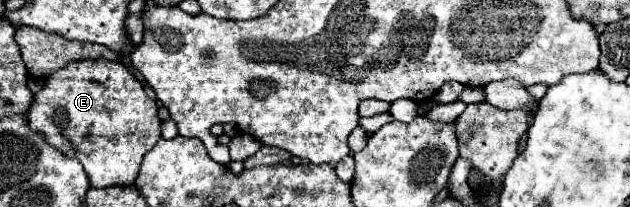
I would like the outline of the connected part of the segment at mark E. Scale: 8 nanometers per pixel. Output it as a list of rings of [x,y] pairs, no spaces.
[[[77,61],[55,71],[35,95],[33,105],[27,115],[29,127],[45,137],[45,141],[61,151],[63,155],[77,159],[91,181],[91,187],[111,187],[111,185],[133,185],[139,173],[143,155],[153,149],[161,139],[161,119],[157,117],[157,103],[147,97],[141,81],[119,61]]]

